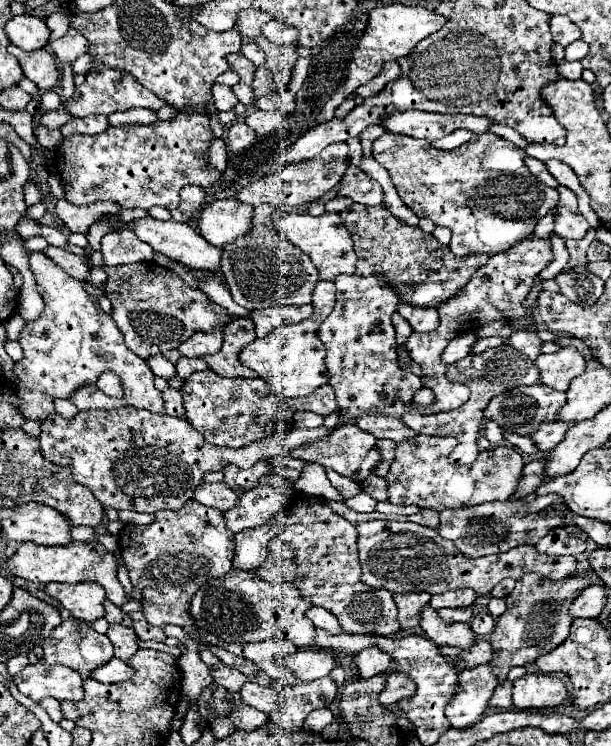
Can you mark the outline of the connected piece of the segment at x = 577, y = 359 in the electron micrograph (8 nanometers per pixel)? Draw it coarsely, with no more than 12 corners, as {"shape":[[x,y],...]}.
{"shape":[[574,347],[540,355],[540,383],[566,391],[586,371]]}

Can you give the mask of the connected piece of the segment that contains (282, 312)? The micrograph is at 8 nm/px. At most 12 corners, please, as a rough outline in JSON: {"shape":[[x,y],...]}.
{"shape":[[284,305],[252,311],[256,335],[280,325],[300,323],[312,305]]}

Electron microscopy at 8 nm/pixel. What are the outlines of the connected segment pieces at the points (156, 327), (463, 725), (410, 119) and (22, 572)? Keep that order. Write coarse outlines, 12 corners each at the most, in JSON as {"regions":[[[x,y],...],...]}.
{"regions":[[[104,267],[112,319],[142,359],[232,317],[172,269]],[[490,663],[460,673],[446,717],[452,729],[482,719],[498,681]],[[426,111],[394,113],[382,121],[392,133],[442,139],[456,129],[488,133],[494,121],[476,115]],[[26,541],[8,571],[34,583],[84,583],[128,603],[116,559],[102,543]]]}

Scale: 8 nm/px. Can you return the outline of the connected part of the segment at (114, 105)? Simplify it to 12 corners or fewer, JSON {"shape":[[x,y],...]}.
{"shape":[[100,67],[76,87],[74,117],[164,103],[130,73]]}

